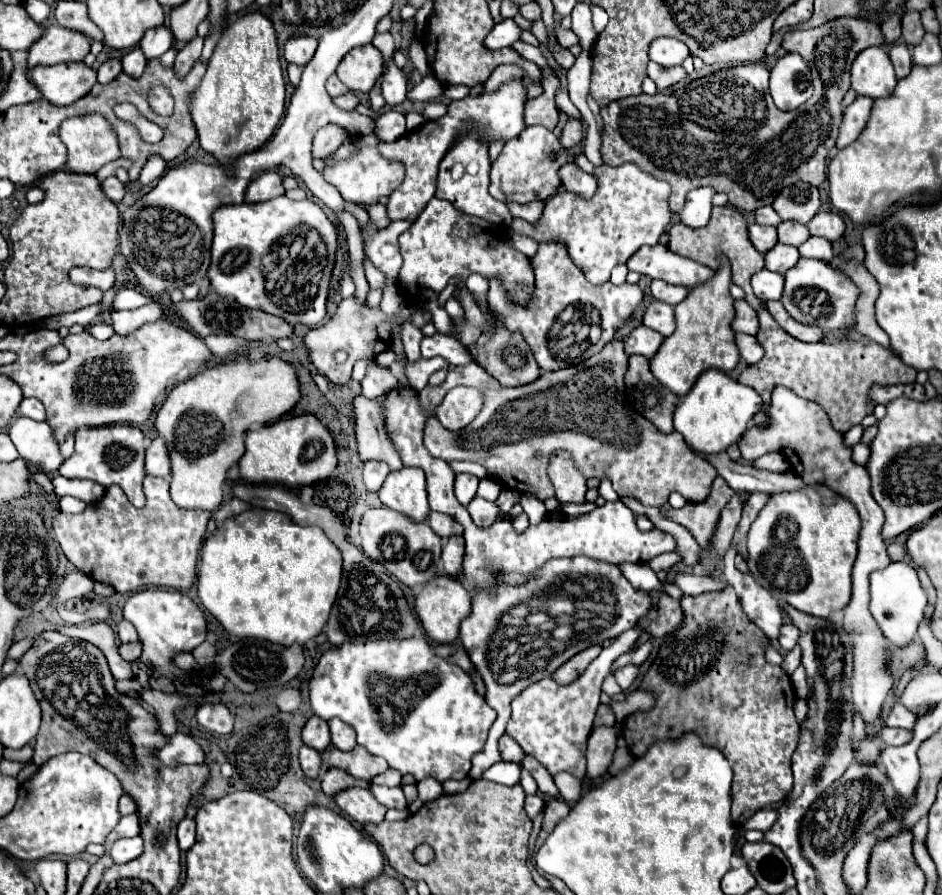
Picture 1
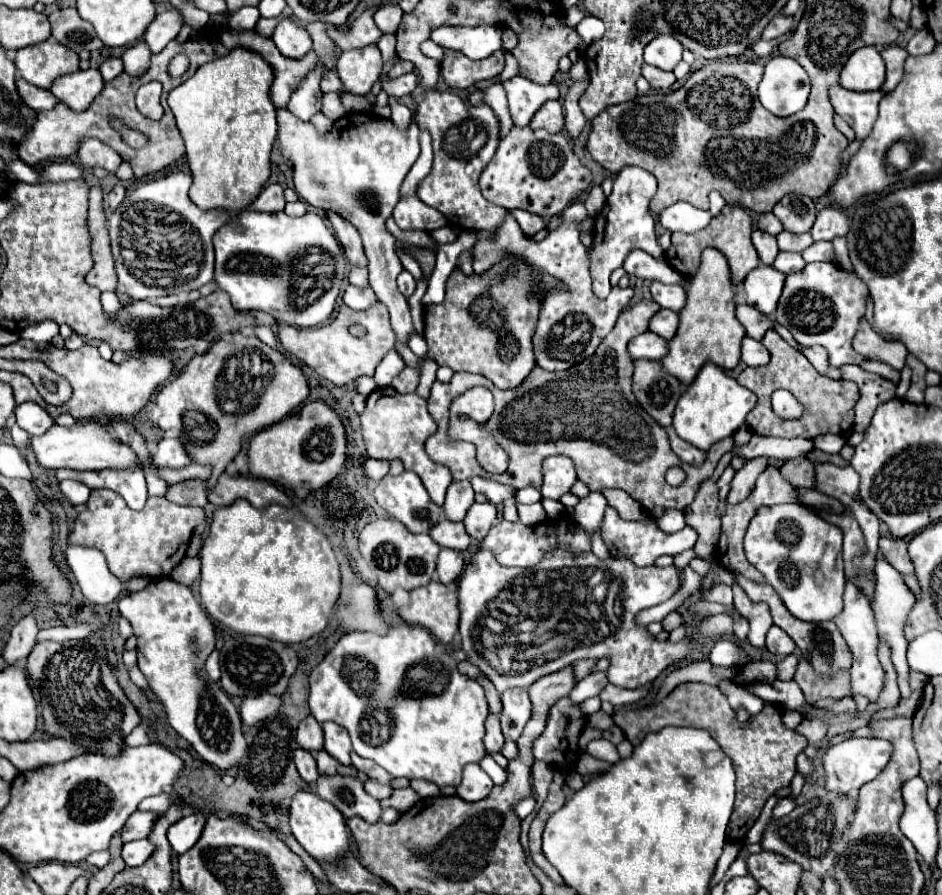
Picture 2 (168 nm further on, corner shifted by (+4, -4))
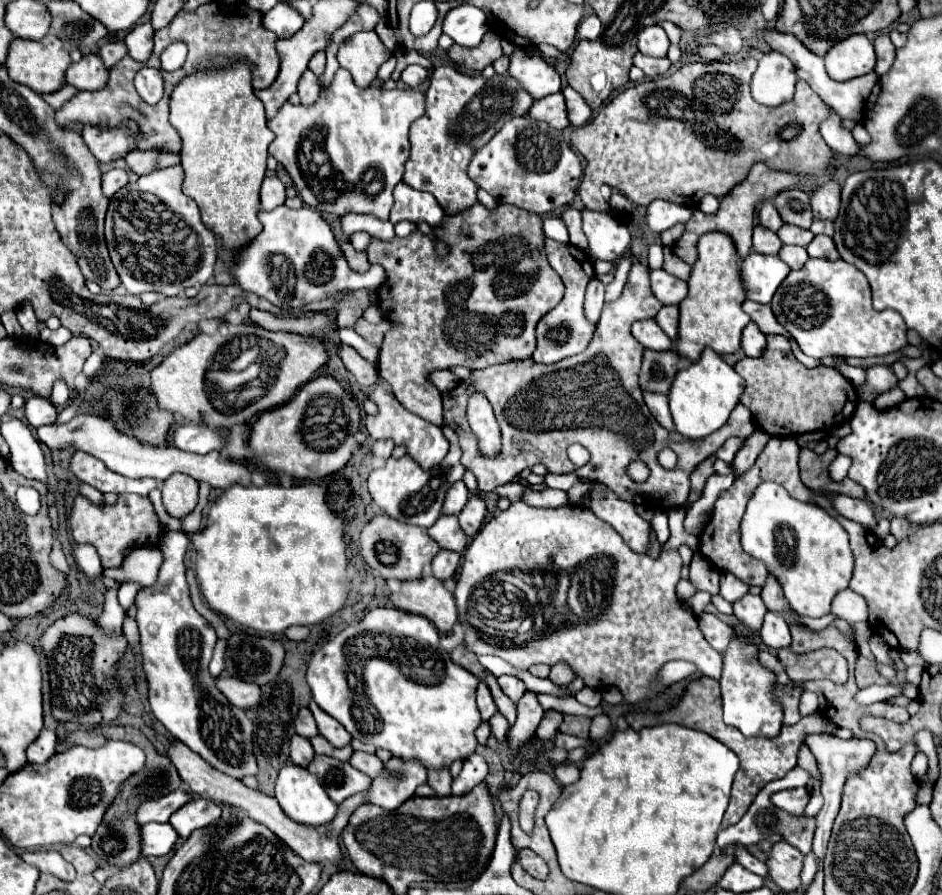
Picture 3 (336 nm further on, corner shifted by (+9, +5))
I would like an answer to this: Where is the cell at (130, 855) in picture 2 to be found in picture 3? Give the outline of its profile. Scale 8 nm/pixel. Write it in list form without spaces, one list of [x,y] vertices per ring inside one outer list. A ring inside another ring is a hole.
[[[149,823],[141,827],[141,855],[165,855],[175,847],[179,835],[167,823]]]

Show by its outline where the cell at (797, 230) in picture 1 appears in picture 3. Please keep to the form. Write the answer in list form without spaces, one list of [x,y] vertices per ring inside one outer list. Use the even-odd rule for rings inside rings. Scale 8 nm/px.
[[[783,225],[779,231],[777,231],[777,237],[781,239],[781,243],[785,245],[809,245],[811,239],[815,237],[809,229],[801,229],[801,227],[793,227],[793,225]]]

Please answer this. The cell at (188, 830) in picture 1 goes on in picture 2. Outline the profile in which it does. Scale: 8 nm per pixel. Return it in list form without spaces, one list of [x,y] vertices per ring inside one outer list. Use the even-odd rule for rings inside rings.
[[[200,812],[180,818],[178,822],[174,822],[168,828],[168,842],[170,842],[170,846],[178,854],[188,852],[198,842],[198,838],[202,836],[204,824],[206,824],[206,814],[200,814]]]

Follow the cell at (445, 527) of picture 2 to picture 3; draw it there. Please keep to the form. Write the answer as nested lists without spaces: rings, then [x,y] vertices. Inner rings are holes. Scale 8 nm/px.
[[[441,515],[433,527],[427,529],[429,535],[439,543],[441,549],[461,553],[467,545],[467,535],[459,527],[457,515]]]

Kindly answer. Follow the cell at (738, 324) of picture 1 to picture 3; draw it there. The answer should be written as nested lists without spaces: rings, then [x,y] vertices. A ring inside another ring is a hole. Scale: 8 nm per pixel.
[[[745,301],[743,305],[743,311],[751,317],[753,323],[759,325],[759,329],[763,333],[777,333],[777,335],[785,335],[785,337],[791,337],[775,319],[773,311],[769,305],[761,305],[761,303],[753,303],[753,301]]]

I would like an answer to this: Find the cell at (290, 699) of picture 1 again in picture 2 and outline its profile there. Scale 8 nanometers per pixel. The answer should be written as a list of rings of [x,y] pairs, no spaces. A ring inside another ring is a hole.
[[[258,694],[258,696],[246,696],[240,704],[240,716],[246,726],[254,726],[256,722],[272,716],[278,712],[280,698],[274,694]]]

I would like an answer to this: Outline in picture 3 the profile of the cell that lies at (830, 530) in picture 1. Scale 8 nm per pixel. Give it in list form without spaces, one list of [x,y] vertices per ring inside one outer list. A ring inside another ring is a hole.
[[[773,481],[761,483],[747,503],[747,511],[741,521],[741,547],[745,549],[745,553],[765,563],[767,571],[781,583],[791,609],[801,617],[827,615],[833,597],[841,589],[847,589],[853,573],[853,553],[849,549],[845,529],[821,507],[793,499],[781,485]]]

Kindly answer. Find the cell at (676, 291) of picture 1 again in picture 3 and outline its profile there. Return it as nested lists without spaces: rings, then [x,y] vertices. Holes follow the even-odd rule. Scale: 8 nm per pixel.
[[[651,271],[651,289],[663,305],[677,305],[687,295],[687,283],[667,271]]]

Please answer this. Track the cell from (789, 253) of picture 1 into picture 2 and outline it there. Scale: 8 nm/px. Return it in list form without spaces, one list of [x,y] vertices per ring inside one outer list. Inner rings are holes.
[[[780,252],[772,266],[784,274],[792,274],[792,272],[800,272],[806,266],[806,262],[798,252]]]

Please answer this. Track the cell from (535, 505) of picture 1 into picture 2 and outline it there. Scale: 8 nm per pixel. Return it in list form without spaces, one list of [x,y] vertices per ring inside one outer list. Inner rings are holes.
[[[528,486],[528,488],[524,488],[524,490],[520,490],[518,494],[516,494],[516,502],[524,502],[524,504],[534,504],[534,502],[540,502],[540,490],[534,490],[532,486]]]

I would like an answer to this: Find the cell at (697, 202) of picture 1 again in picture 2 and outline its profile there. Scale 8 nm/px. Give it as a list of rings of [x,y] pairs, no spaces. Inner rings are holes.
[[[676,202],[660,212],[660,224],[670,232],[698,232],[708,226],[712,214],[690,206],[688,202]]]

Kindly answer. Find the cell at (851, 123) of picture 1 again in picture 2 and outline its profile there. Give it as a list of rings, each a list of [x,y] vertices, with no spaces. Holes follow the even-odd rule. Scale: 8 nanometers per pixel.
[[[842,86],[830,88],[830,104],[836,114],[840,114],[850,128],[856,132],[856,138],[866,138],[878,116],[878,102],[884,94],[880,90],[872,92],[852,92]]]

